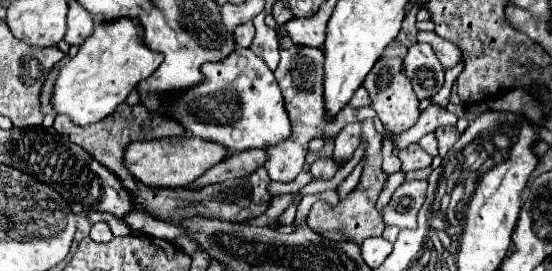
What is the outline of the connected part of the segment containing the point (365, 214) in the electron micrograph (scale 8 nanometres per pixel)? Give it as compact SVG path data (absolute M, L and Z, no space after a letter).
M365 120L361 124L361 128L363 128L363 140L367 140L367 148L365 148L367 162L363 166L363 174L361 174L361 180L359 180L357 188L351 194L347 194L347 198L343 198L335 208L331 208L325 200L317 200L311 206L311 212L307 216L307 226L311 230L317 230L321 236L325 236L329 240L349 240L357 246L361 246L361 242L369 236L381 236L381 232L385 228L381 214L375 210L375 202L377 202L377 198L379 198L379 194L381 194L381 190L387 182L387 174L381 168L383 136L375 130L373 120Z

